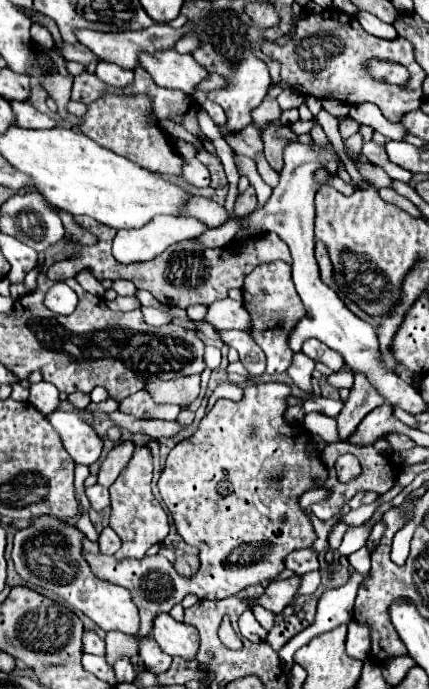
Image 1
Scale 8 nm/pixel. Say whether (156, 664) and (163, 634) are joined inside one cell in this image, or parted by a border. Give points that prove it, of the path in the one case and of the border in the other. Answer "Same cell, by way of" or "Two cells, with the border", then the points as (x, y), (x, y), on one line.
Two cells, with the border (151, 637), (154, 637), (154, 640), (156, 640), (156, 642), (160, 645), (160, 648), (166, 654), (168, 654), (168, 656), (173, 657)

